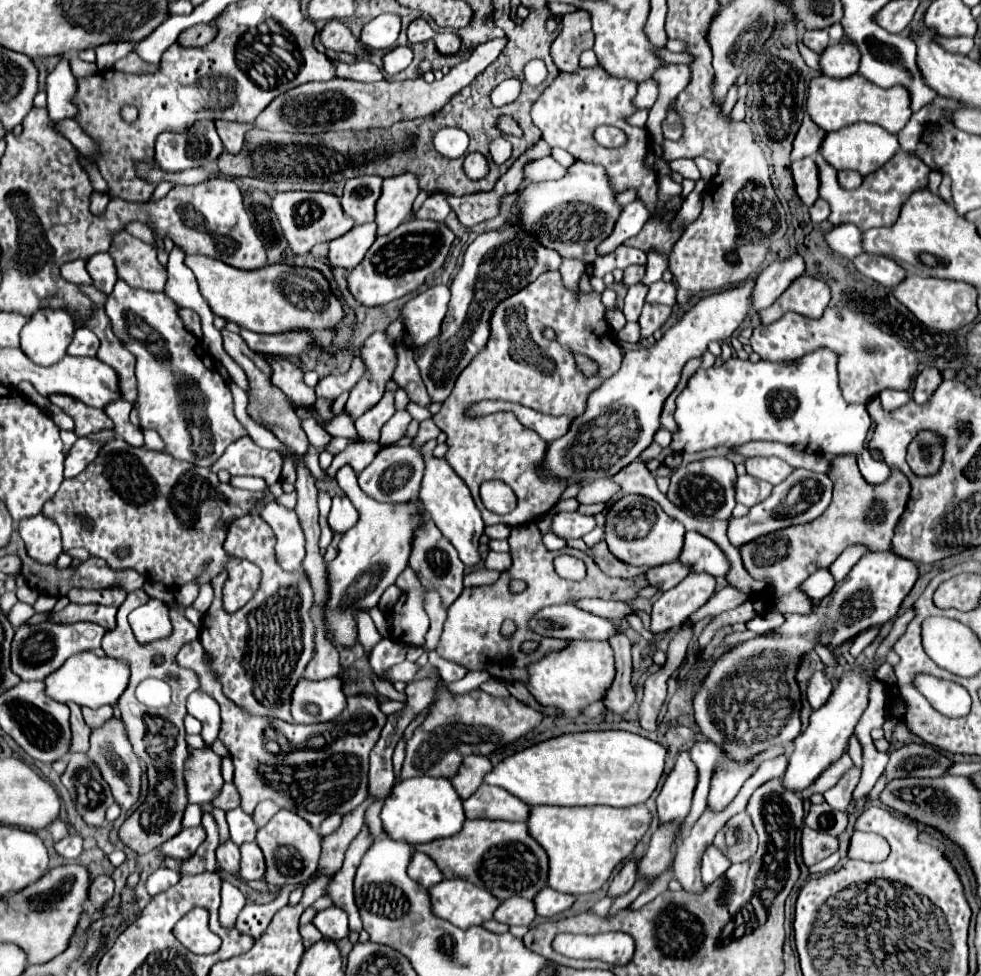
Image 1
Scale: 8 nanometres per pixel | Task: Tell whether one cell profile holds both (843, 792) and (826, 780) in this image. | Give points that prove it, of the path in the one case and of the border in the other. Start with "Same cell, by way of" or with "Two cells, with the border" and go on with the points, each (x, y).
Two cells, with the border (823, 794), (827, 790), (834, 788), (837, 782), (854, 765)

